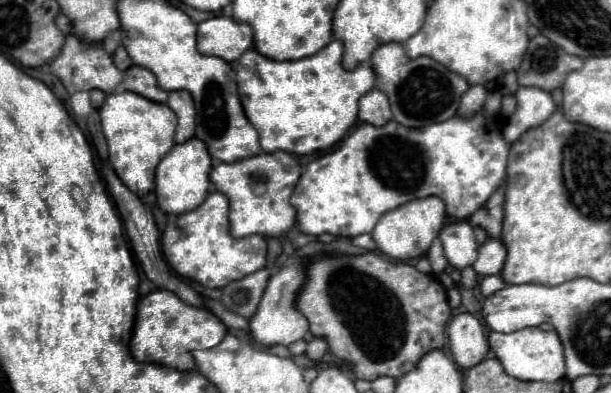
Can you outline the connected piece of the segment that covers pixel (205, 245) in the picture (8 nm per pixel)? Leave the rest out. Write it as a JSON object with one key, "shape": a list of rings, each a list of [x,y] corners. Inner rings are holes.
{"shape":[[[213,191],[193,211],[175,215],[167,221],[161,236],[161,249],[172,271],[182,279],[191,279],[203,287],[225,287],[245,275],[251,275],[265,267],[267,243],[263,235],[249,235],[235,239],[229,235],[229,203],[225,195]]]}

